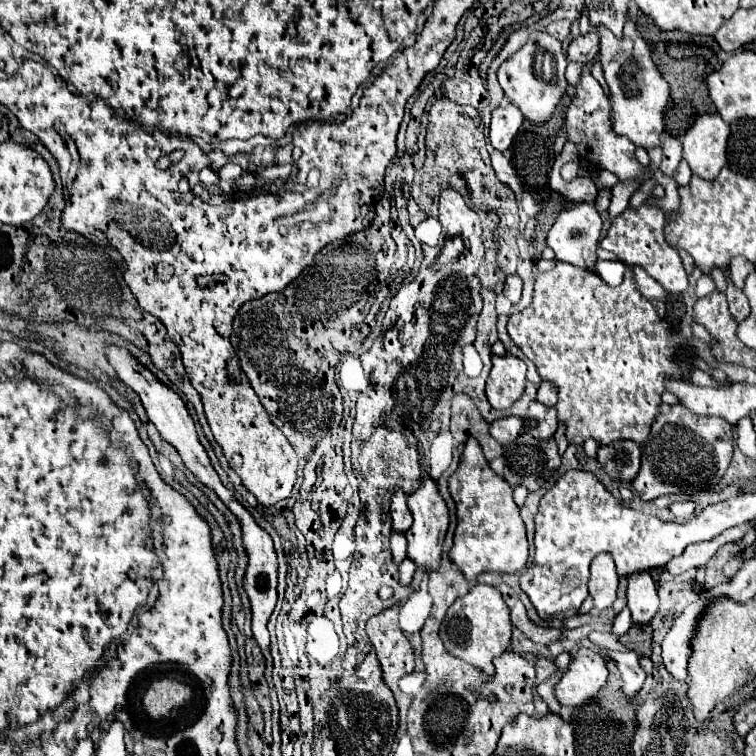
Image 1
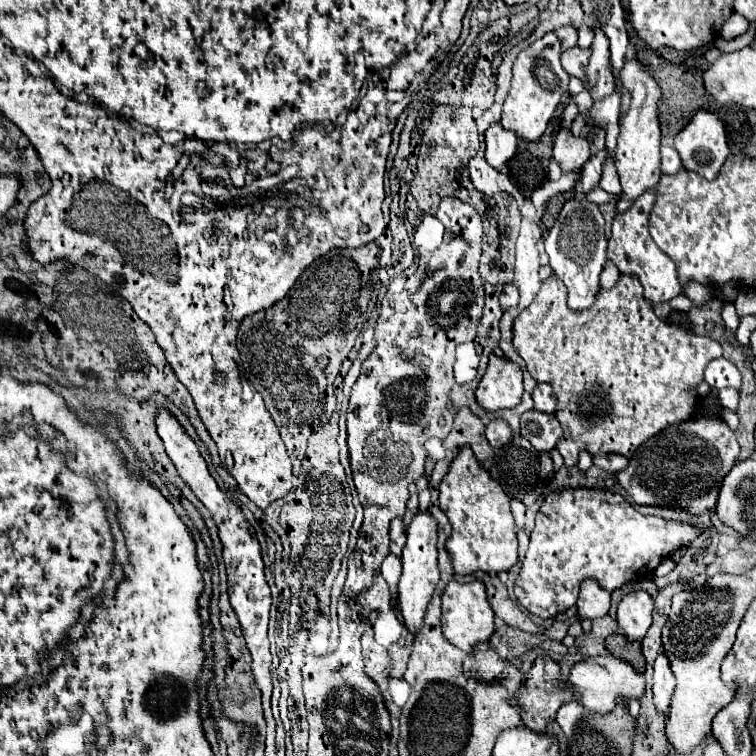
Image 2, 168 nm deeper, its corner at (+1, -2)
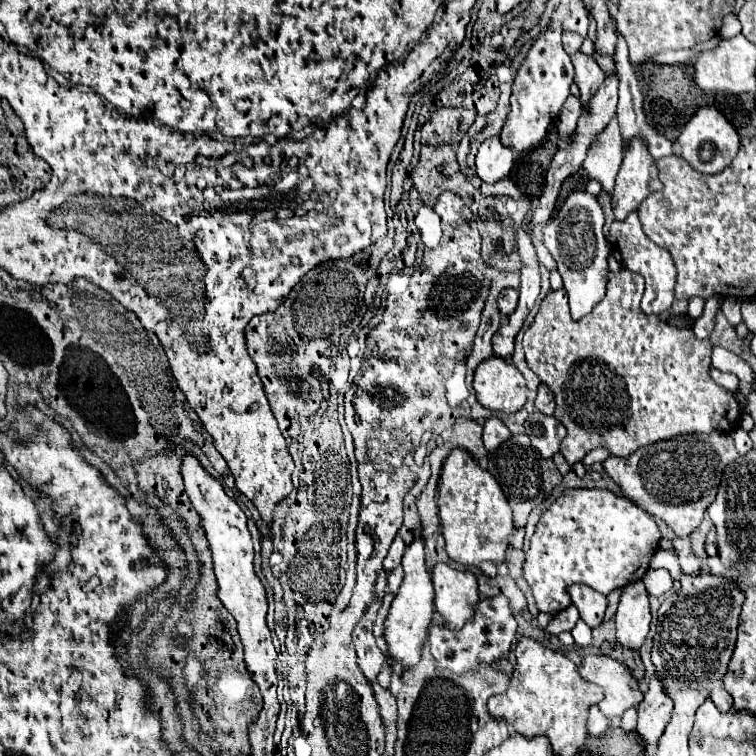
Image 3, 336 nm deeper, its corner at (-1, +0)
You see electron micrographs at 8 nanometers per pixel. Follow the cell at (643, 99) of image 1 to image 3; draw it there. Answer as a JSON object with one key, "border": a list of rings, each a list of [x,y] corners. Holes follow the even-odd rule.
{"border":[[[634,137],[628,141],[628,149],[624,151],[622,167],[616,175],[616,187],[612,191],[612,211],[618,221],[626,219],[626,215],[650,195],[654,189],[660,189],[656,161],[648,153],[648,143],[644,137]]]}

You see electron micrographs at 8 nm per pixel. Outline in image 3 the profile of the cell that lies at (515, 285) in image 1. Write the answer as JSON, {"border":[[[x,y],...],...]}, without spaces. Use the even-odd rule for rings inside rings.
{"border":[[[504,289],[500,293],[500,297],[498,297],[498,309],[500,309],[500,313],[510,315],[510,313],[514,313],[516,305],[518,305],[518,291],[516,289]]]}

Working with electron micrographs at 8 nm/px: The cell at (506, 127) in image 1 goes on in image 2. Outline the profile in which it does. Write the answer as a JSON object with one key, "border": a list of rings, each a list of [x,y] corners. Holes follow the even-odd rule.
{"border":[[[496,123],[484,133],[484,143],[486,143],[484,151],[486,163],[494,169],[500,169],[504,163],[508,163],[514,157],[518,147],[518,137],[512,131],[506,131],[500,123]]]}

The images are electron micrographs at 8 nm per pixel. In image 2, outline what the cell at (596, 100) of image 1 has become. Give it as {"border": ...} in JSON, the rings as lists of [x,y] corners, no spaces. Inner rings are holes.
{"border":[[[594,27],[594,33],[596,37],[594,43],[590,45],[592,55],[586,67],[586,75],[588,75],[586,89],[590,91],[592,99],[602,99],[614,91],[614,73],[608,55],[608,37],[600,31],[600,27]]]}

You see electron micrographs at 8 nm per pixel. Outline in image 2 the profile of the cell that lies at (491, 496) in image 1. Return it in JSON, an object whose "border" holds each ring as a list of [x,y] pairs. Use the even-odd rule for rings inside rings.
{"border":[[[462,447],[450,463],[446,477],[440,483],[438,503],[452,525],[446,549],[458,575],[470,575],[476,571],[500,573],[512,569],[518,561],[518,539],[514,517],[510,513],[510,499],[500,483],[496,483],[476,461],[470,447]]]}

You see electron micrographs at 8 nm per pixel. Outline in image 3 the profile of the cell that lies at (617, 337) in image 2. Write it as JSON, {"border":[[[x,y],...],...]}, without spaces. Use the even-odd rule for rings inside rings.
{"border":[[[620,269],[620,273],[610,273],[610,283],[608,283],[606,297],[592,309],[592,313],[588,313],[580,321],[574,321],[570,317],[570,311],[568,311],[566,289],[550,291],[542,299],[540,309],[538,309],[532,325],[524,333],[522,343],[524,343],[526,363],[540,377],[540,381],[546,383],[556,393],[556,411],[554,411],[554,417],[558,417],[558,421],[562,421],[562,425],[568,429],[568,435],[562,439],[562,445],[560,445],[560,453],[564,455],[564,459],[566,459],[568,465],[574,465],[574,463],[582,461],[586,457],[586,453],[590,453],[596,447],[604,447],[604,449],[608,449],[616,457],[628,457],[638,447],[650,445],[650,443],[660,441],[660,439],[670,439],[670,437],[676,437],[680,433],[710,433],[712,429],[718,429],[718,431],[724,431],[724,433],[734,433],[738,429],[738,425],[740,425],[740,405],[738,405],[738,401],[734,399],[732,393],[728,393],[726,389],[722,389],[720,385],[716,385],[710,379],[710,375],[708,375],[710,355],[712,355],[712,343],[710,343],[710,339],[696,339],[694,333],[692,333],[692,328],[678,328],[670,325],[666,321],[662,321],[662,319],[658,319],[656,315],[642,313],[642,309],[640,309],[640,297],[642,297],[642,293],[644,293],[644,281],[642,281],[642,277],[638,273],[626,271],[626,269]]]}

